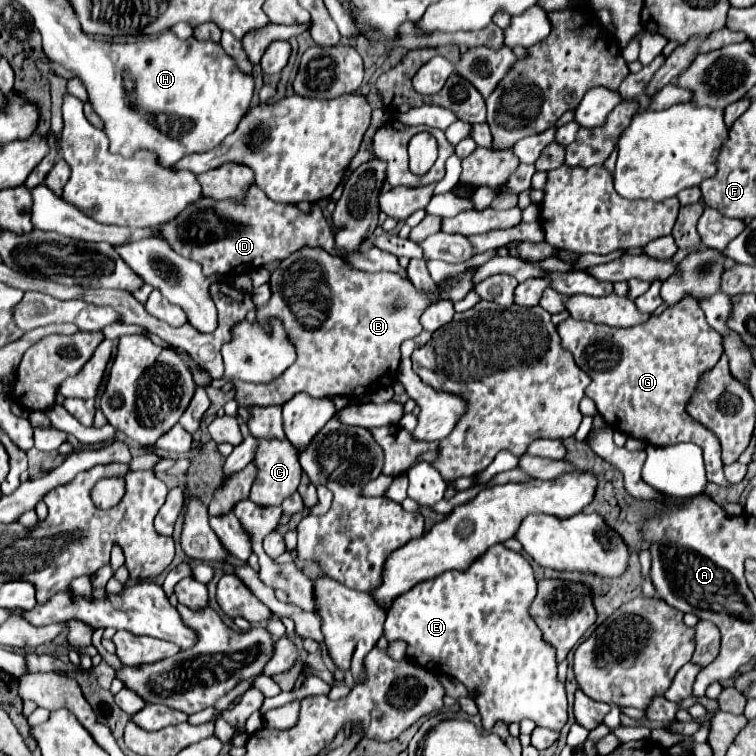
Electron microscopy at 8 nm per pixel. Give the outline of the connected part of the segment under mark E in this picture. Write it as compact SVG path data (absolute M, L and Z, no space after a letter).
M494 545L490 547L482 557L478 557L466 571L446 571L442 573L440 577L436 579L430 579L430 581L422 581L418 585L414 585L410 591L402 593L400 597L396 597L392 601L392 607L388 611L388 617L386 617L386 625L384 625L384 637L388 641L392 639L404 639L408 643L408 657L412 661L416 661L418 665L430 669L432 673L444 673L448 677L454 677L458 681L462 681L468 689L476 689L478 691L478 697L476 697L476 705L480 709L480 717L482 717L482 725L486 729L490 729L496 721L504 721L504 723L520 723L522 719L532 719L536 725L540 727L546 727L546 729L554 729L554 731L560 731L568 719L568 699L566 699L566 691L564 687L560 687L560 681L558 681L558 675L556 675L556 657L554 657L554 649L542 639L542 633L540 629L534 625L534 619L530 617L530 605L536 597L536 579L534 579L534 571L530 567L530 561L504 547L504 545Z

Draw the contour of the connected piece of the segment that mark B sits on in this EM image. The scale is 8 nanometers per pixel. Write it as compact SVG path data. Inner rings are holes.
M302 247L294 251L290 257L282 261L282 265L272 273L270 285L272 285L272 297L266 307L256 311L258 321L266 321L268 317L280 317L286 325L288 337L296 347L298 359L294 365L282 373L276 381L270 381L270 385L254 385L228 379L236 388L236 401L240 407L254 407L254 405L284 405L288 399L292 399L296 393L304 391L312 397L360 397L366 393L350 393L350 391L374 391L378 387L392 385L396 381L398 365L400 365L400 345L402 341L422 333L420 327L420 315L422 311L436 299L452 299L460 301L466 297L466 293L472 289L470 275L456 275L450 277L452 289L448 293L440 293L438 289L432 295L418 293L410 281L404 281L396 273L366 273L358 269L350 269L340 257L334 257L318 247Z

